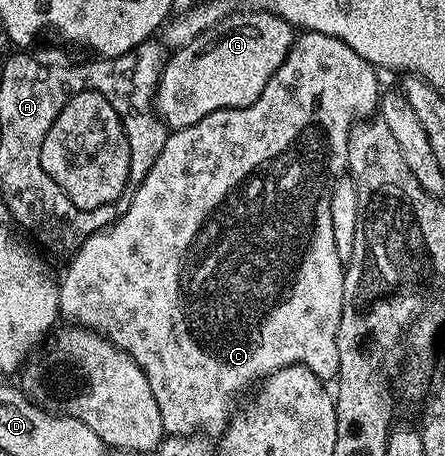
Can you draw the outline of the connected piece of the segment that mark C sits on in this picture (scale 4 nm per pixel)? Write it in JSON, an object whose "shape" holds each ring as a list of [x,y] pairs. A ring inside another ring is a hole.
{"shape":[[[309,33],[310,44],[304,50],[291,47],[282,67],[276,74],[278,78],[290,78],[290,64],[292,68],[302,68],[302,102],[304,102],[304,120],[292,140],[286,142],[286,122],[280,122],[280,136],[270,142],[262,142],[256,146],[244,144],[242,130],[234,128],[234,120],[242,120],[244,112],[242,108],[235,110],[221,110],[212,112],[212,116],[204,116],[196,124],[192,124],[183,130],[176,130],[166,135],[166,143],[160,151],[160,157],[156,164],[152,164],[152,172],[144,176],[144,180],[137,183],[134,195],[129,195],[130,203],[126,211],[121,211],[120,216],[115,217],[112,225],[105,230],[98,230],[91,238],[84,240],[84,244],[69,259],[70,267],[66,275],[61,275],[58,284],[58,313],[67,323],[86,327],[88,330],[97,330],[105,336],[109,342],[116,344],[128,356],[140,364],[144,376],[148,376],[148,384],[152,384],[152,396],[156,396],[156,404],[160,404],[160,416],[162,417],[162,429],[170,436],[194,436],[199,432],[210,432],[214,429],[221,431],[231,417],[230,405],[237,394],[242,394],[246,389],[257,387],[268,376],[272,376],[277,370],[289,366],[307,366],[316,376],[323,380],[337,379],[340,368],[340,352],[336,352],[336,336],[340,328],[340,316],[344,308],[344,276],[346,271],[344,263],[340,260],[340,252],[336,252],[336,239],[332,231],[332,208],[329,191],[317,192],[318,186],[332,188],[338,179],[347,171],[348,140],[351,128],[359,121],[363,121],[380,104],[380,89],[378,90],[377,69],[370,62],[357,55],[348,44],[326,33]],[[254,162],[260,162],[256,168],[256,182],[238,182]]]}

